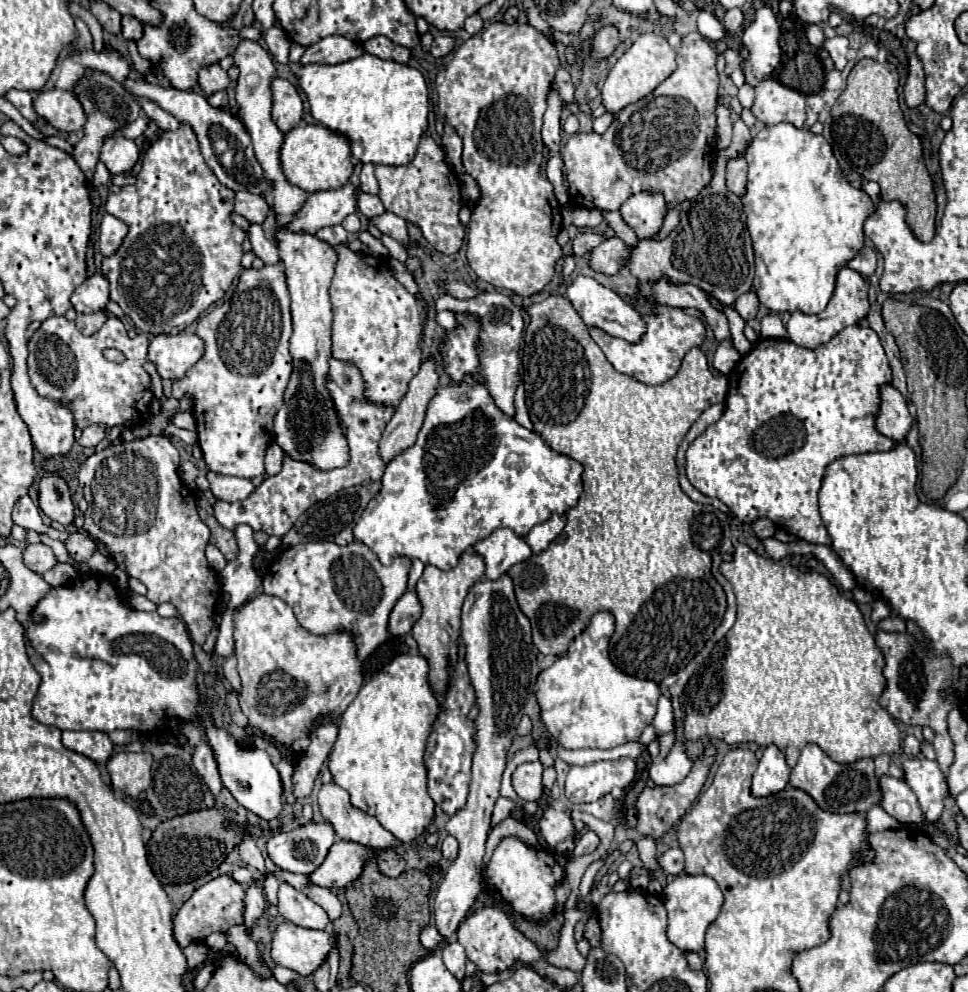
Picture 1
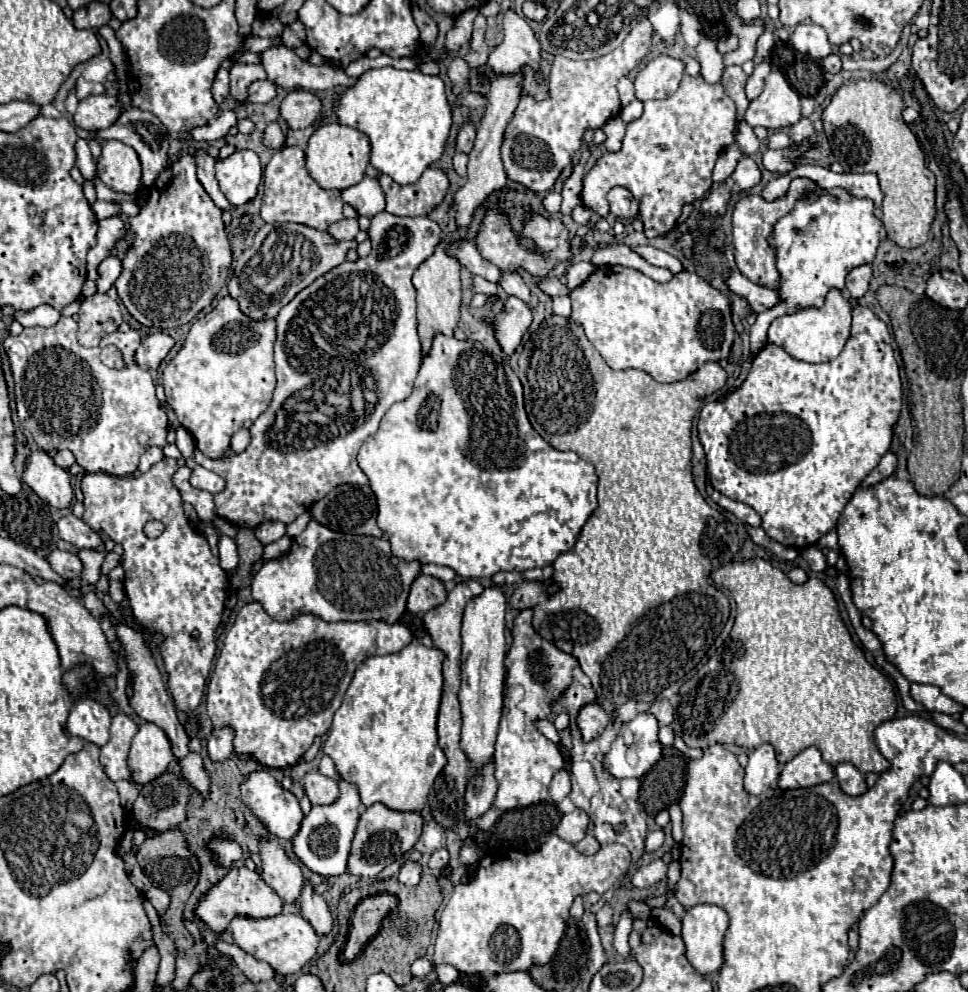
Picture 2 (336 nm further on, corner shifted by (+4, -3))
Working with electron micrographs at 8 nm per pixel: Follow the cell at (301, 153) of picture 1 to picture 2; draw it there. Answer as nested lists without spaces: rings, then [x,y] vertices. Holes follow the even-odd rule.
[[[325,123],[313,131],[307,145],[307,171],[323,189],[347,189],[359,183],[365,177],[365,169],[369,165],[369,137],[359,129],[341,125],[341,123]]]

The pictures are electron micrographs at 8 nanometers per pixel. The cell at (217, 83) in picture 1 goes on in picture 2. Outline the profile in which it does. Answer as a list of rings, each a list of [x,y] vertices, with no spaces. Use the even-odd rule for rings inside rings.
[[[219,69],[217,77],[213,81],[213,97],[217,103],[223,103],[223,99],[229,95],[229,71],[227,69]]]

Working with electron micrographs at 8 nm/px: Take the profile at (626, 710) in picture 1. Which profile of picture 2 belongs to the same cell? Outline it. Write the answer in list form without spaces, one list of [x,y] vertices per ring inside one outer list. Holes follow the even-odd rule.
[[[585,705],[577,717],[577,725],[585,741],[591,741],[603,733],[603,729],[615,721],[615,711],[607,711],[603,705]]]

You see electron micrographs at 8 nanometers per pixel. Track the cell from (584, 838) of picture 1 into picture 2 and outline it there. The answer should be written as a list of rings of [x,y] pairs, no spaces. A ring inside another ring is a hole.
[[[587,833],[575,847],[577,847],[577,851],[583,853],[583,855],[593,855],[593,853],[599,851],[599,843],[597,843],[597,839],[595,839],[591,833]]]

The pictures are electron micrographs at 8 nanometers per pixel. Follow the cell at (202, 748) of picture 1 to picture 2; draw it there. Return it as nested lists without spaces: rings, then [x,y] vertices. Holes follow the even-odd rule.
[[[231,727],[213,729],[207,743],[209,757],[213,757],[213,761],[225,761],[233,753],[233,737],[235,733]]]

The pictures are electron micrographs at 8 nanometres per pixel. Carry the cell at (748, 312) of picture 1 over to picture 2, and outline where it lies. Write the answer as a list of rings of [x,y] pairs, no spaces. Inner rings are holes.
[[[795,177],[787,189],[787,193],[775,201],[767,201],[761,195],[747,195],[743,197],[733,211],[733,247],[735,247],[735,261],[739,271],[753,283],[761,283],[769,289],[779,289],[781,283],[781,275],[775,267],[775,249],[769,245],[769,235],[773,233],[775,223],[785,217],[793,205],[801,199],[805,201],[815,201],[819,195],[827,193],[825,189],[821,189],[815,181],[807,179],[807,177]]]

